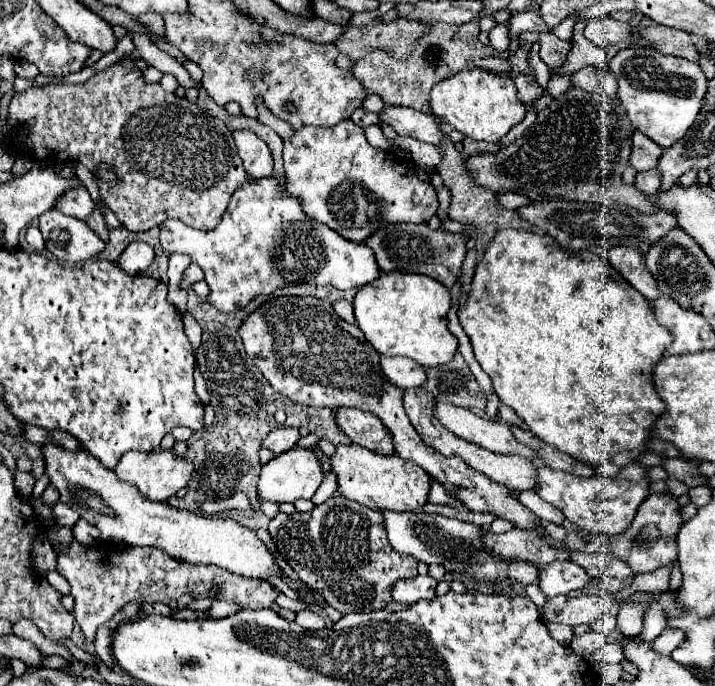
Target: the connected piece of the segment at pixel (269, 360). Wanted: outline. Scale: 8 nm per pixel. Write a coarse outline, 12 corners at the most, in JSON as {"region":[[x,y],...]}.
{"region":[[271,298],[247,356],[297,404],[375,414],[469,510],[541,528],[509,488],[423,444],[403,390],[329,300]]}

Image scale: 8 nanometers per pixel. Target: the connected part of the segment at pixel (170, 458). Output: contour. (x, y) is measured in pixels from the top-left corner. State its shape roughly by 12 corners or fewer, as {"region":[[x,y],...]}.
{"region":[[171,450],[127,452],[119,480],[167,502],[191,480],[193,464]]}

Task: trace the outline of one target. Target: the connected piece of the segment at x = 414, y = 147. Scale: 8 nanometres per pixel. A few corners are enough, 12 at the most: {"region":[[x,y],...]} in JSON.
{"region":[[399,136],[399,144],[411,152],[415,164],[433,168],[439,148]]}

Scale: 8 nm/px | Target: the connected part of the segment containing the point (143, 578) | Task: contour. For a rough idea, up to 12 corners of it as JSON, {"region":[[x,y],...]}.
{"region":[[57,544],[89,640],[129,602],[189,594],[243,610],[281,590],[161,548]]}

